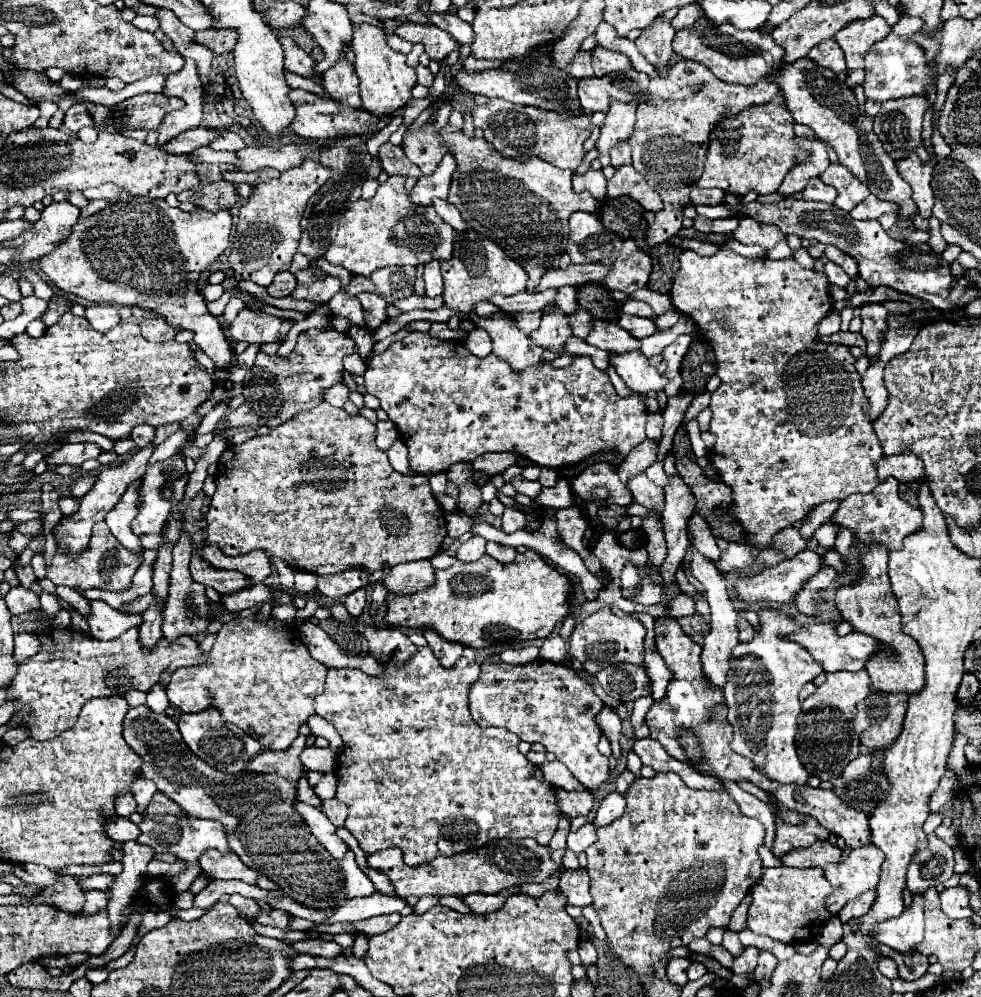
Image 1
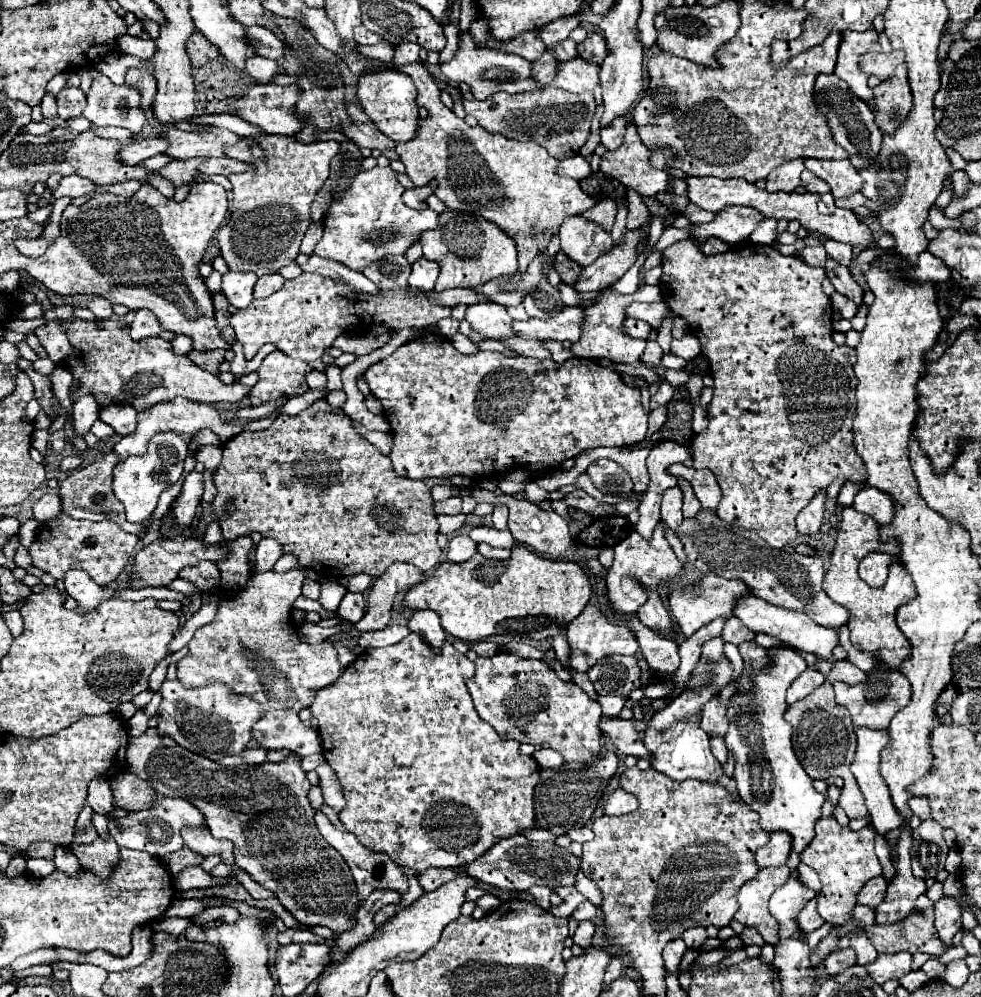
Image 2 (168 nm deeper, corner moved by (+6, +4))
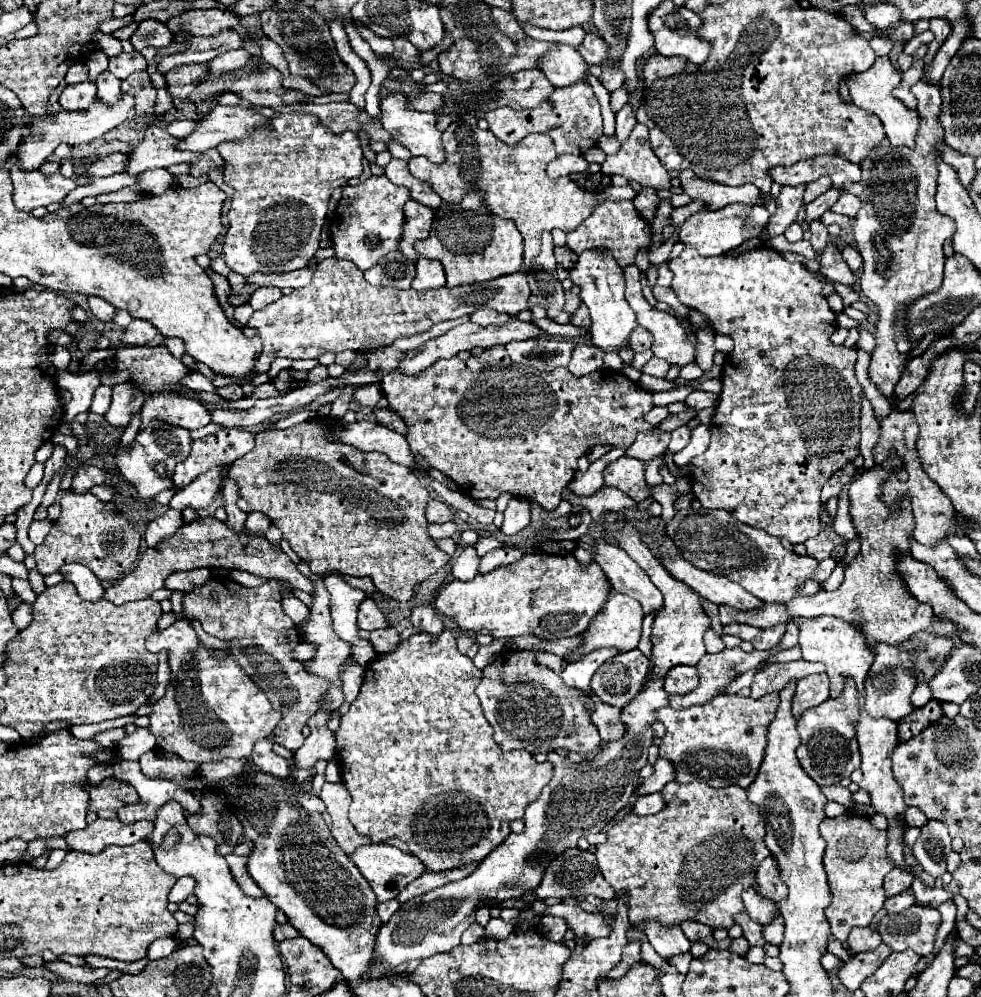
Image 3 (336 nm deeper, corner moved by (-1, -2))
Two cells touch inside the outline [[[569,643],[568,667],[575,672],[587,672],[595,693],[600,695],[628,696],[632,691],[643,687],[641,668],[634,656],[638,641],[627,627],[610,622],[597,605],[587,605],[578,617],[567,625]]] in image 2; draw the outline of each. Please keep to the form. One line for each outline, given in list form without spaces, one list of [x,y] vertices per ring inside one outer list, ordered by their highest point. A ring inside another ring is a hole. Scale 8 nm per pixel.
[[[587,605],[578,617],[567,625],[569,643],[568,667],[575,672],[587,672],[603,657],[609,655],[634,656],[638,650],[638,641],[627,627],[610,622],[597,605]]]
[[[609,655],[603,657],[587,671],[595,693],[600,695],[628,696],[643,687],[641,668],[635,656]]]

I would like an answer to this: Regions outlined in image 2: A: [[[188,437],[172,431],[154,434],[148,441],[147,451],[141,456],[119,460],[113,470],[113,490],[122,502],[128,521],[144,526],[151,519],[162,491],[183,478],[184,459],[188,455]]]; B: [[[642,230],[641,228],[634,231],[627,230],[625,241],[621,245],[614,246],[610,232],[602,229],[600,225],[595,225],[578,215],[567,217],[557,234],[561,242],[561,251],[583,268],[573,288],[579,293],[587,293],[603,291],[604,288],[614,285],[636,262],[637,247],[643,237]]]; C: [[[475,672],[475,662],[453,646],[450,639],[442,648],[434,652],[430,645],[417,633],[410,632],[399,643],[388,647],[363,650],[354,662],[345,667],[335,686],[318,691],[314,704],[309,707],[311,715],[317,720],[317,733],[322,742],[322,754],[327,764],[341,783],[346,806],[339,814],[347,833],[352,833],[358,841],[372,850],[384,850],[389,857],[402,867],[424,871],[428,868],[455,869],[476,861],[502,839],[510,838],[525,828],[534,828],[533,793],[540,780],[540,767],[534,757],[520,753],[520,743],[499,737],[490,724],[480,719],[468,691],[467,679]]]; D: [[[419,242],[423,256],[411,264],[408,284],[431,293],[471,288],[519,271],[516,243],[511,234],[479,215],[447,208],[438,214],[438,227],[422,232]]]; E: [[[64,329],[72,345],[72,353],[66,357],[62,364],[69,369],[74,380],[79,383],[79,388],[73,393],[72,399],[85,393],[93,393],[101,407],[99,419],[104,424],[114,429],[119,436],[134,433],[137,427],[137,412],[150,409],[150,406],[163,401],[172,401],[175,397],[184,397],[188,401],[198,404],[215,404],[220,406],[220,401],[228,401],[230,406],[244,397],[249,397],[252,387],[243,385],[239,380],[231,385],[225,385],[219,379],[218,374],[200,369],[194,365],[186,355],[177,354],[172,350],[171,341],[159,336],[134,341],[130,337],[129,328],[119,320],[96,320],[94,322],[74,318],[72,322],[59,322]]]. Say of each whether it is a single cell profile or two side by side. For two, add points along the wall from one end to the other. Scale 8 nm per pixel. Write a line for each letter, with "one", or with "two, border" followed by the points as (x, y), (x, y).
A: one
B: two, border (614, 247), (598, 257), (583, 268)
C: one
D: two, border (422, 256), (433, 260), (438, 266), (438, 276), (435, 280), (433, 291)
E: two, border (101, 408), (106, 404), (125, 403), (130, 404), (137, 411)

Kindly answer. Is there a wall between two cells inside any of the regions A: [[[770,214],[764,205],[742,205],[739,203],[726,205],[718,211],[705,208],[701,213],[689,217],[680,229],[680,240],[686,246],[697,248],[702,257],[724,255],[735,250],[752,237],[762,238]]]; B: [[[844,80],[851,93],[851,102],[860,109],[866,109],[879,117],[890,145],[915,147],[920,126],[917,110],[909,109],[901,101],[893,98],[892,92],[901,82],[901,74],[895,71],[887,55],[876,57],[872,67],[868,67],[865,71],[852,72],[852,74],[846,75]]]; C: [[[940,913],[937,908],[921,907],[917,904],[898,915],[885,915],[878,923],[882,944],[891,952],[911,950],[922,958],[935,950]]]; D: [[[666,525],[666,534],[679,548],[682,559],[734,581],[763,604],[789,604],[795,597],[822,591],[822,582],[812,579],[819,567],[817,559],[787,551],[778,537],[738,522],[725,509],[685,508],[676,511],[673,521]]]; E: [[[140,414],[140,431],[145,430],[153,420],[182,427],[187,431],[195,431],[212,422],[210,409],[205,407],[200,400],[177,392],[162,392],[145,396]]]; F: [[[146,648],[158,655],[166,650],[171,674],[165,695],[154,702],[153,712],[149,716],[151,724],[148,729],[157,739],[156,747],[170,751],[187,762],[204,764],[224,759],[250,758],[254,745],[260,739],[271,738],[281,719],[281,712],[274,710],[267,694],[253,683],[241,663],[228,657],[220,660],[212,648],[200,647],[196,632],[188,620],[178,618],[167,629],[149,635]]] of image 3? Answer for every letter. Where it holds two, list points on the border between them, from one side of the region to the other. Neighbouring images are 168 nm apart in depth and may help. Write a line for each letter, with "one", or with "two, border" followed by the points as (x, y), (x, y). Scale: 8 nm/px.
A: one
B: one
C: one
D: one
E: one
F: one

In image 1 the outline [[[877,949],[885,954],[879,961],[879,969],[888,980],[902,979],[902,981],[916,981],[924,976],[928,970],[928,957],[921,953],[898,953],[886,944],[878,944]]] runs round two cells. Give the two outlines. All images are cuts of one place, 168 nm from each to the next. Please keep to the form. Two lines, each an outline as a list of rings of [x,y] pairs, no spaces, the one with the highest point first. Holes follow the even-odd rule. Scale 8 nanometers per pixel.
[[[878,944],[877,949],[881,954],[891,957],[898,965],[899,978],[902,981],[916,981],[924,976],[928,970],[928,957],[921,953],[898,953],[896,950],[889,948],[886,944]]]
[[[885,956],[883,960],[879,961],[879,969],[888,980],[894,981],[899,977],[898,965],[891,957]]]

